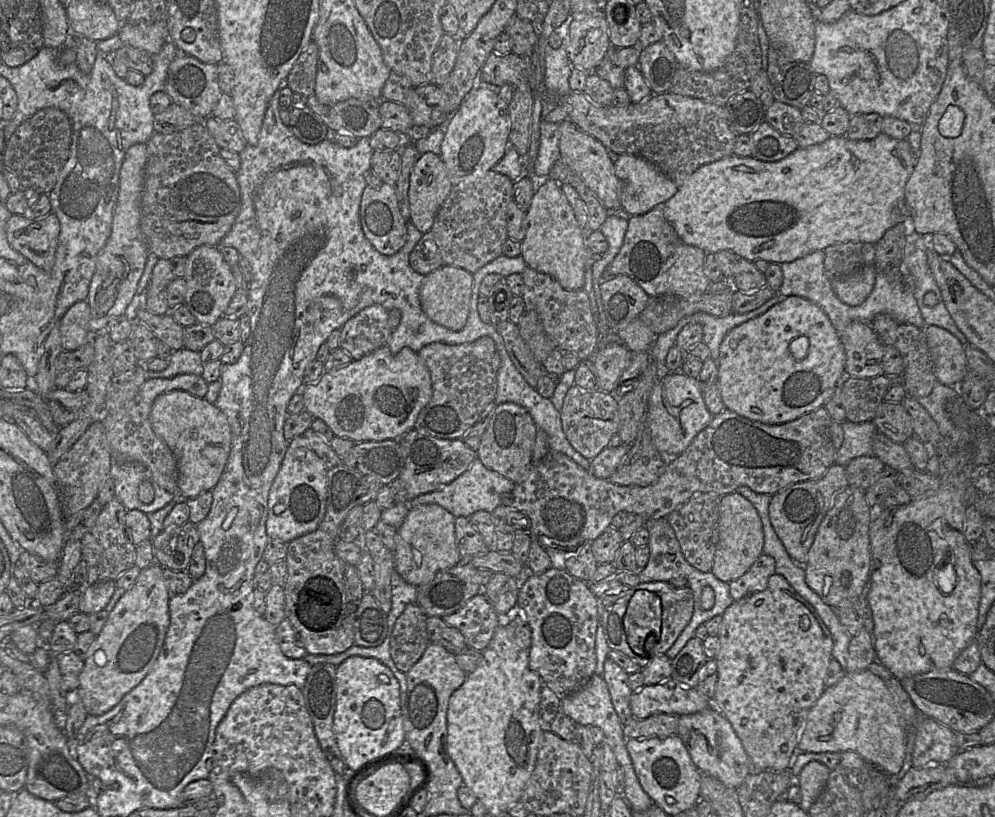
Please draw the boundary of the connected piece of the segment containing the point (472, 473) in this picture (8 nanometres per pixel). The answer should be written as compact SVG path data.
M476 458L472 465L463 474L441 488L421 494L409 500L409 508L422 504L438 504L454 517L470 517L473 513L484 510L492 513L502 504L503 496L513 491L515 483L498 472L488 469L480 459Z

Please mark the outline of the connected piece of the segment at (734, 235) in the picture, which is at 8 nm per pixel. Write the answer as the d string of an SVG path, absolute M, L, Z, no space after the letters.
M880 133L872 140L860 141L851 140L846 135L830 136L823 143L806 148L798 147L790 155L777 162L765 162L754 157L730 155L705 164L693 172L678 188L676 194L664 203L664 215L684 243L698 247L707 254L714 255L719 251L729 250L750 262L765 260L769 263L783 264L838 243L863 242L876 244L887 230L898 223L907 223L909 214L904 205L904 193L915 163L916 154L912 151L907 139L896 140L884 133Z

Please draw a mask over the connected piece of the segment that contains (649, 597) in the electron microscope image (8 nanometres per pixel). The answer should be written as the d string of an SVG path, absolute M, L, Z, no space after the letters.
M639 590L631 598L625 617L624 628L630 648L639 656L647 657L645 641L650 634L660 639L662 604L660 597L647 590Z

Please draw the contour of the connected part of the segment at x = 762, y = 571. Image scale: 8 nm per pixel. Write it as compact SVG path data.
M762 553L743 576L729 583L730 596L734 601L738 601L765 590L773 574L775 574L775 560Z

